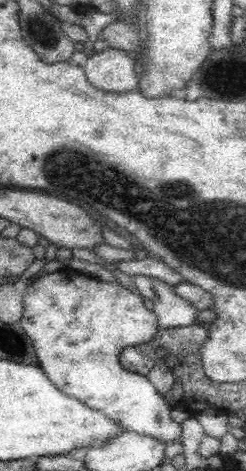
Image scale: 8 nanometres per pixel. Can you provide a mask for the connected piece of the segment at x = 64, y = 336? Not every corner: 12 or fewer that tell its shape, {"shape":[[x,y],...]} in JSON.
{"shape":[[61,268],[19,324],[66,396],[136,435],[181,436],[123,367],[158,319],[140,296]]}

